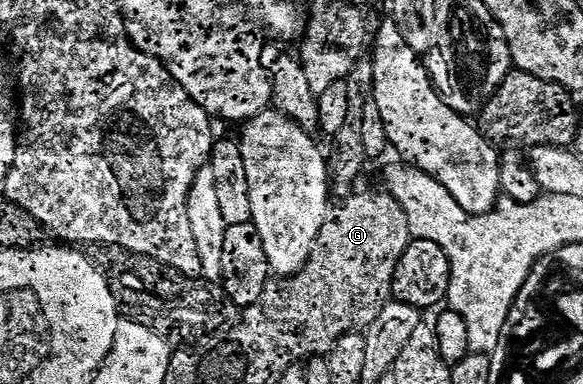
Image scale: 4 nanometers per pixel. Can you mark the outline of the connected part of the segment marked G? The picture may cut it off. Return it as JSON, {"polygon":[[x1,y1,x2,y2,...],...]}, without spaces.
{"polygon":[[387,193,379,194,355,194,341,204,338,215,327,218,319,233,326,243,298,272,294,311,286,311,286,323,298,327,294,351,302,343,302,351,309,351,313,357,325,356,334,350,340,336,365,332,391,298,396,265,408,249,411,235,398,201]]}

